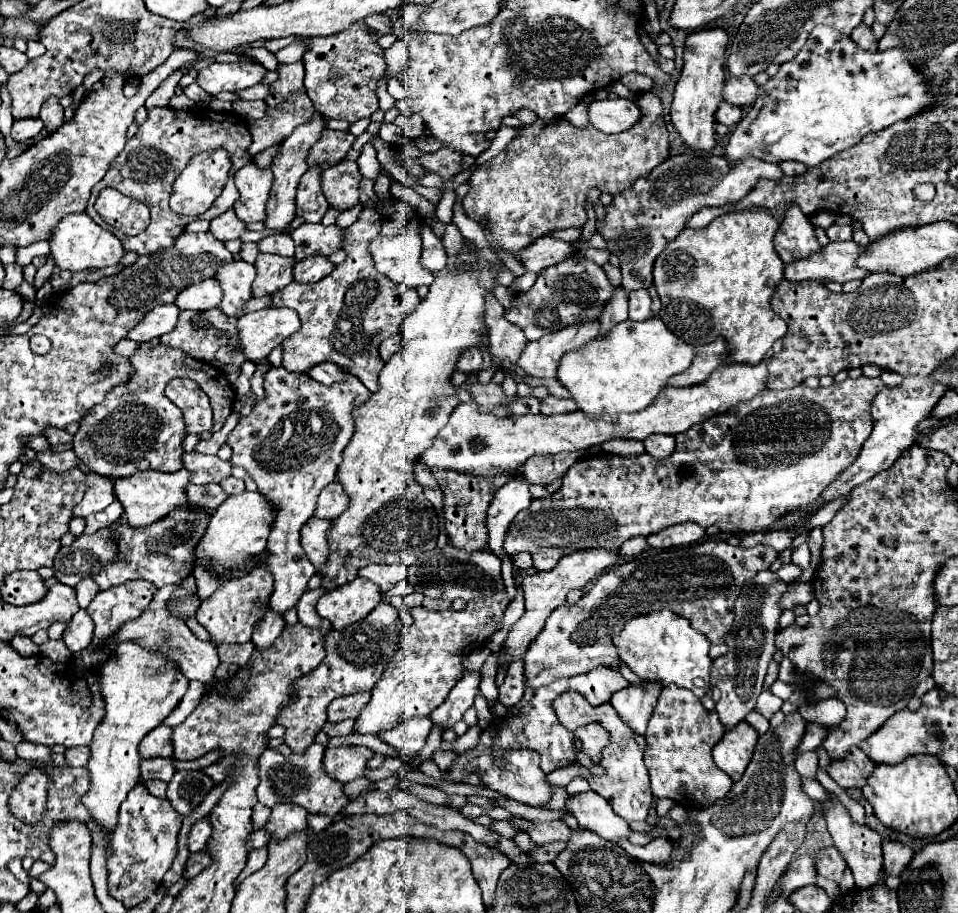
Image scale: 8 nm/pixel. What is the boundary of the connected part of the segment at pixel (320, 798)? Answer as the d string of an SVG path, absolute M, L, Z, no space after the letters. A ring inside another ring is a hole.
M313 743L311 747L307 747L305 753L291 753L289 757L283 757L275 749L265 749L259 757L259 801L277 801L277 797L281 795L283 801L303 805L313 815L341 815L343 807L351 801L351 797L347 797L343 791L345 783L327 777L327 771L323 769L323 753L325 747L321 743Z

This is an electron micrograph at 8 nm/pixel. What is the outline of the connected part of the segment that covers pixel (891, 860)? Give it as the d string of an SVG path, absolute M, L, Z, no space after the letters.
M883 841L883 871L885 875L899 877L903 867L911 861L913 851L911 847L899 841Z

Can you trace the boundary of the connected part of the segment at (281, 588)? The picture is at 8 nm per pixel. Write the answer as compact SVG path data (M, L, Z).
M273 367L265 373L265 391L265 401L257 403L253 411L237 423L227 443L233 449L231 463L241 465L257 483L257 491L279 509L273 531L269 533L269 557L265 563L275 577L271 611L285 615L297 607L297 601L307 591L309 579L317 573L303 553L299 541L301 527L313 517L323 487L335 481L335 469L343 461L343 449L355 433L353 409L363 405L371 393L353 375L347 375L343 383L325 387L309 375L289 373L283 367Z

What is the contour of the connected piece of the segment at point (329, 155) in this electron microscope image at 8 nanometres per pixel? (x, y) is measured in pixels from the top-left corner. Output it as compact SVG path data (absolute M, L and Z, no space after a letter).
M325 129L321 133L321 139L311 147L307 163L311 165L321 165L321 163L339 163L345 155L347 149L353 145L355 135L351 135L349 131L331 131Z

